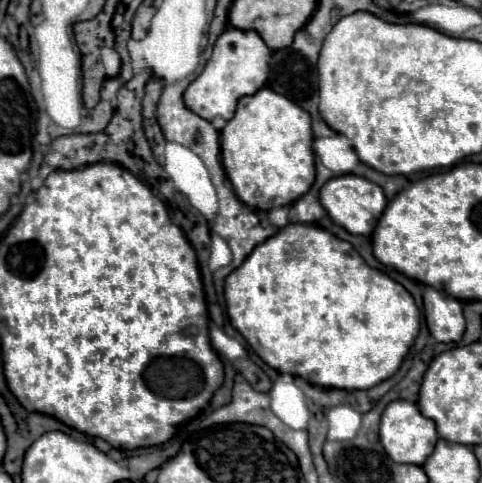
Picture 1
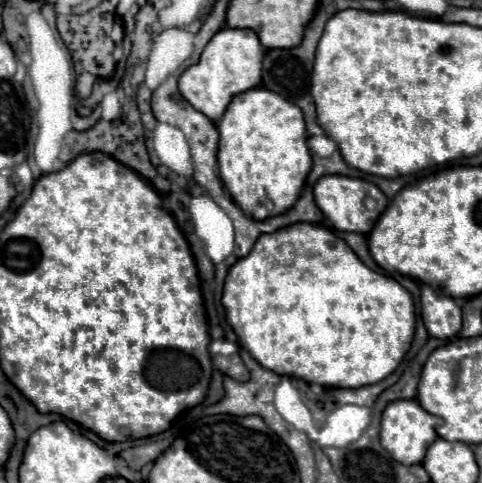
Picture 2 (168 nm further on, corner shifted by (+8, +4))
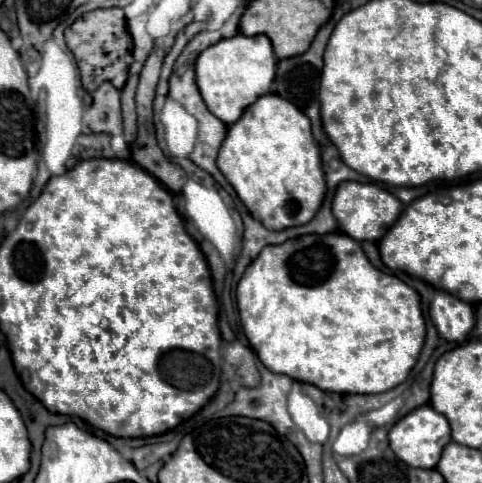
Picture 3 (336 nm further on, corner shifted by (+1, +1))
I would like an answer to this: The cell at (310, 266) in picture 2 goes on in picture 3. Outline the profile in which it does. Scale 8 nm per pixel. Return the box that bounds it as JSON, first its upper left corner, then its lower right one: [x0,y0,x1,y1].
[237,232,425,394]

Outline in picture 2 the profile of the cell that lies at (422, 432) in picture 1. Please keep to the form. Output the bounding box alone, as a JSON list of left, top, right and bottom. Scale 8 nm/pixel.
[380,399,438,465]

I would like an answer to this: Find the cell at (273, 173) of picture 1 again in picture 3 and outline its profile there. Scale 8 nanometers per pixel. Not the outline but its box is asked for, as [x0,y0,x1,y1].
[217,94,327,230]

